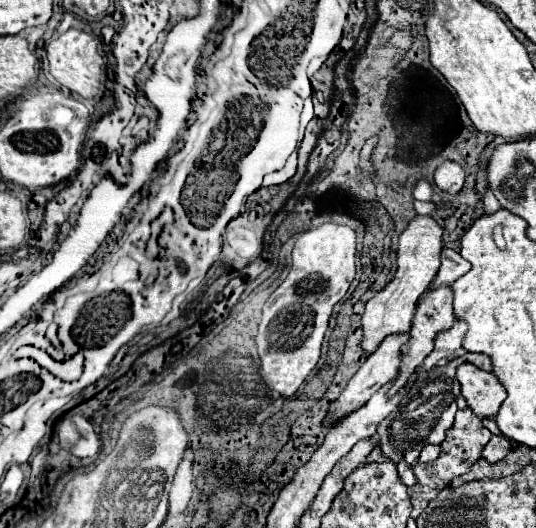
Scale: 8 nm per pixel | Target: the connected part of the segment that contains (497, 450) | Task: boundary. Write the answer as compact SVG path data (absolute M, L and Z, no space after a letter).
M504 434L492 436L490 442L486 444L484 452L482 452L482 458L490 460L490 462L498 462L508 454L508 450L510 450L510 440Z

